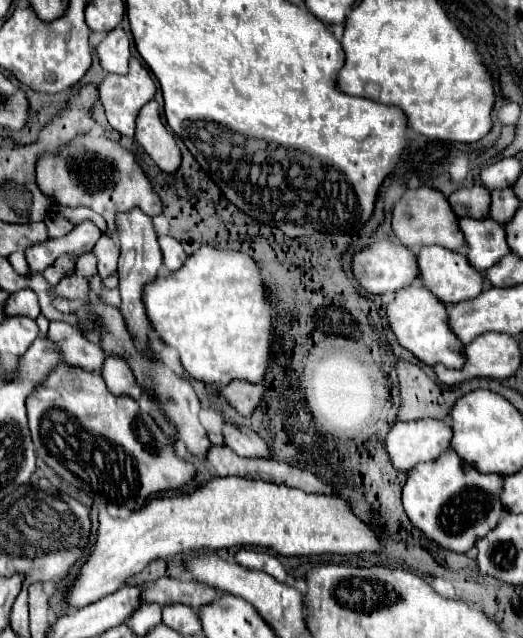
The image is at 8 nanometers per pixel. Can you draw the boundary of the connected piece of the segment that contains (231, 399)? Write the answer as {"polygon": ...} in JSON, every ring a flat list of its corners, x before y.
{"polygon":[[231,382,229,386,219,388,219,396,225,398,241,416,251,416,263,396,263,384]]}

